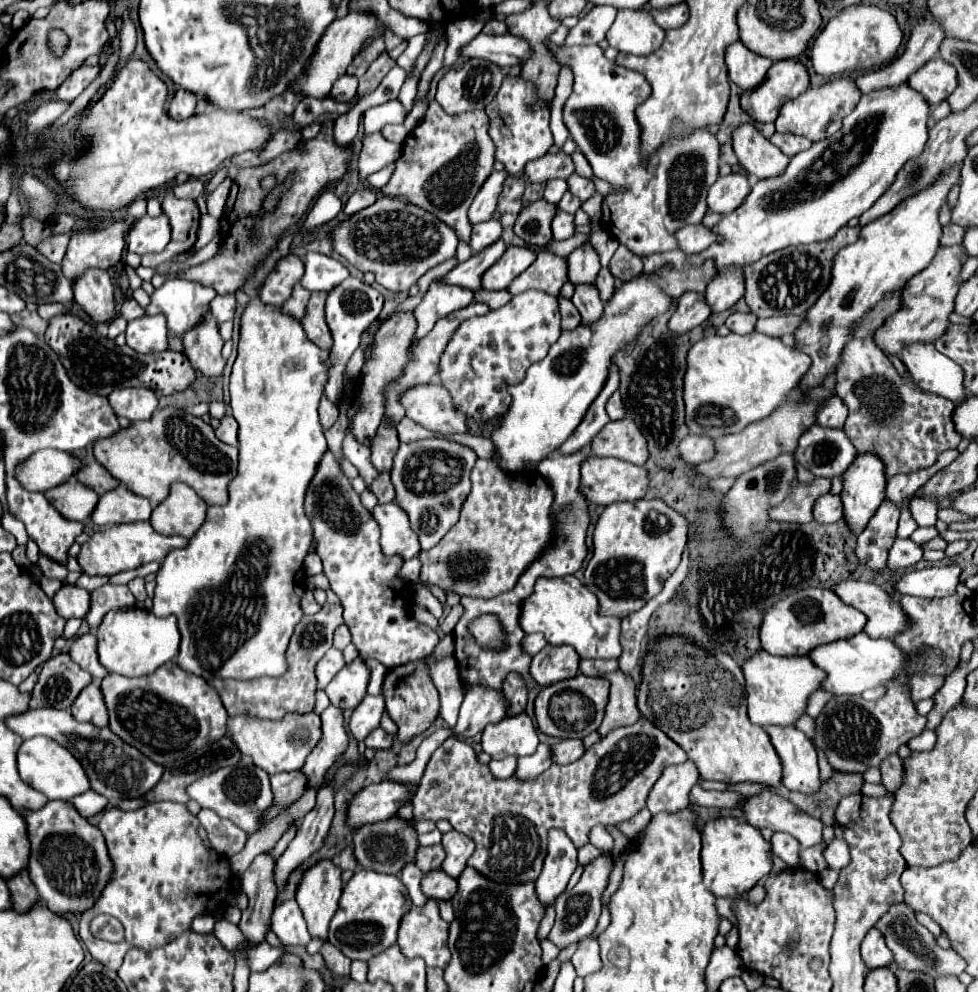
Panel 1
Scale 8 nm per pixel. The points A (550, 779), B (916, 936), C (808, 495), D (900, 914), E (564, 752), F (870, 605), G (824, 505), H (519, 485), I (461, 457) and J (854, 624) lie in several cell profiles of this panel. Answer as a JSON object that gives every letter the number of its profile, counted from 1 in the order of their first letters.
{"A":1,"B":2,"C":3,"D":2,"E":4,"F":5,"G":6,"H":7,"I":8,"J":9}

